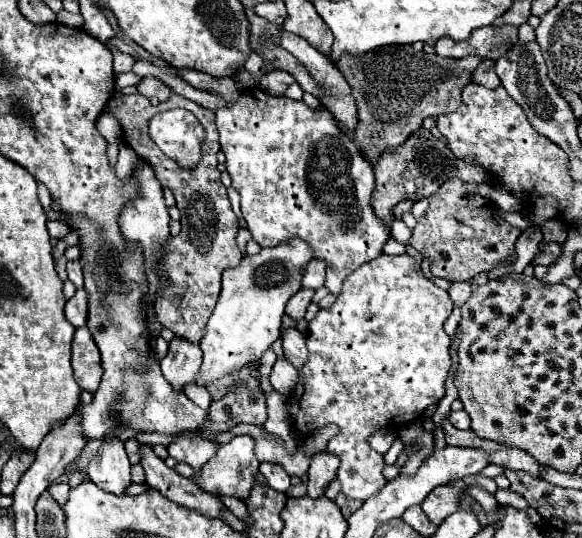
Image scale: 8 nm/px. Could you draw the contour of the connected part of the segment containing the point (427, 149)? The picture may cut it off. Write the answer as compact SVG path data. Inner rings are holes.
M422 127L416 133L412 133L400 147L386 151L378 159L374 173L376 173L376 187L372 191L372 209L376 211L376 215L380 215L380 219L388 219L388 223L392 221L392 209L396 203L404 199L420 201L424 197L430 197L448 179L458 177L462 181L472 183L488 183L490 179L480 165L456 159L456 155L442 141L438 141L430 131Z

